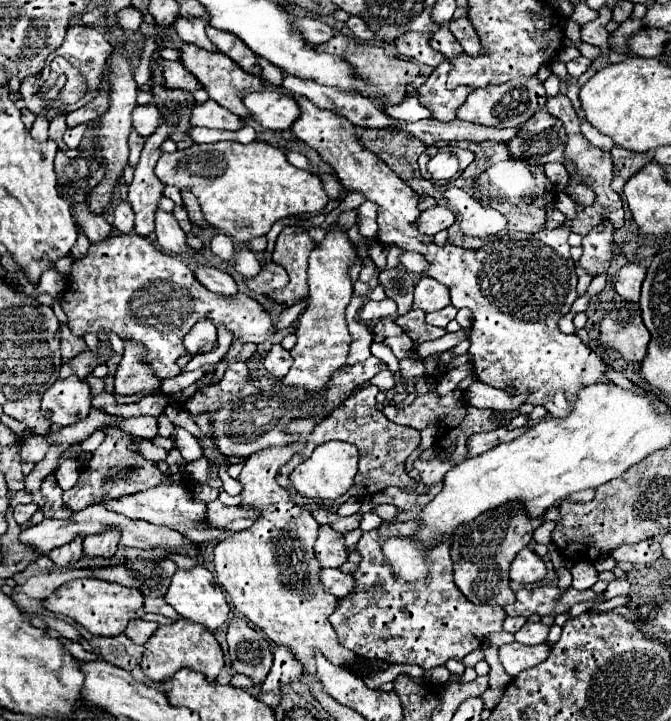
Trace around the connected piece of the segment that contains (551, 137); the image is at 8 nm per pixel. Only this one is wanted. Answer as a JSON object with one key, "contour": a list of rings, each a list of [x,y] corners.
{"contour":[[[537,110],[519,128],[519,136],[507,142],[507,146],[511,158],[531,166],[543,166],[547,162],[563,162],[565,140],[565,128],[559,118],[551,116],[547,110]]]}

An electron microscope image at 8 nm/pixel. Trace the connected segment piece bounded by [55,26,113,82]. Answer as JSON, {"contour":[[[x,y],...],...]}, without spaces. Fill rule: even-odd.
{"contour":[[[71,26],[67,36],[55,52],[69,60],[71,66],[83,70],[89,82],[99,82],[103,76],[103,64],[111,54],[111,44],[105,36],[89,26]]]}

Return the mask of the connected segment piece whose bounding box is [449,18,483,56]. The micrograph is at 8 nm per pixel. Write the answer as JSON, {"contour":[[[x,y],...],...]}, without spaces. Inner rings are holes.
{"contour":[[[457,18],[457,20],[451,20],[449,22],[449,30],[455,34],[455,38],[459,40],[459,44],[463,46],[465,54],[469,56],[479,56],[483,52],[481,48],[481,42],[469,22],[469,18]]]}

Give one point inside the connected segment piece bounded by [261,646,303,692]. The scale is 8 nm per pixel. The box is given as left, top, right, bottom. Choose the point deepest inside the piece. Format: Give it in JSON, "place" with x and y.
{"place":[285,668]}

